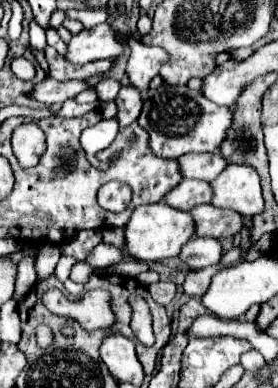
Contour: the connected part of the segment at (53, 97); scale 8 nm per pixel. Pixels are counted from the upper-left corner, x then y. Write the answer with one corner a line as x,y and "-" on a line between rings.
47,77
35,85
31,97
35,97
41,103
53,105
53,103
63,103
67,99
73,99
87,89
91,89
87,81
55,81
53,77

